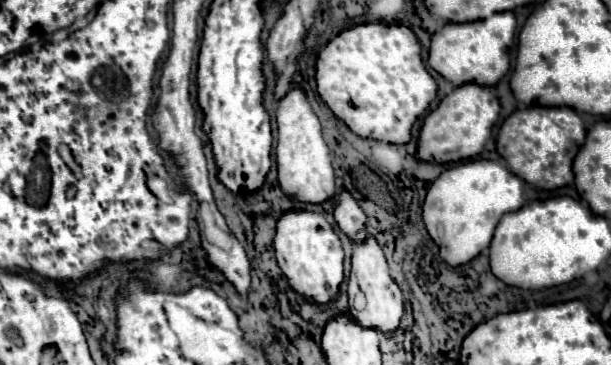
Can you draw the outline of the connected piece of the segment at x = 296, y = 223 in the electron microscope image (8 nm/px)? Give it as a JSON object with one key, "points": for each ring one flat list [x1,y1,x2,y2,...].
{"points":[[287,212,277,222,277,236,275,236,275,258,279,268,283,270,289,286,309,304,331,304,335,298,339,298,339,286,343,282,343,248,339,236,333,232,333,228,327,224,325,216,317,212]]}

